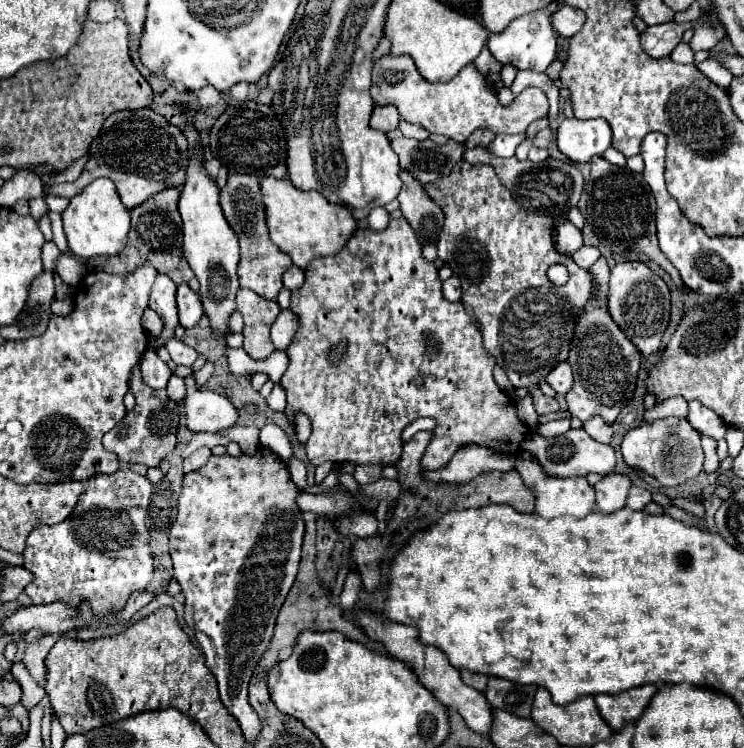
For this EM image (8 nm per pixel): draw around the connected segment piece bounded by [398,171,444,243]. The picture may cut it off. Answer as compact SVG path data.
M402 171L400 179L402 191L398 201L404 219L412 225L420 243L438 243L438 235L444 223L442 209L424 193L422 185L408 171Z

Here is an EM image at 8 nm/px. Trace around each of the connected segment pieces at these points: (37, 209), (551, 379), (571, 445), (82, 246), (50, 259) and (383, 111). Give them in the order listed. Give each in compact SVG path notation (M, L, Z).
M36 197L36 199L32 199L30 201L30 215L32 215L32 219L36 219L36 221L40 221L40 217L42 215L46 215L48 213L48 207L46 207L46 201L44 201L44 197Z
M560 363L556 369L552 369L552 373L548 373L546 381L552 385L552 389L560 395L566 395L572 385L574 385L574 377L572 377L572 367L568 363Z
M570 429L564 435L554 439L544 439L536 433L530 433L522 445L524 451L530 451L538 463L552 475L552 477L572 477L572 475L586 475L586 473L616 473L616 453L610 445L594 441L584 429Z
M96 179L88 187L84 187L82 193L74 195L70 199L70 205L62 213L62 221L70 253L74 257L90 259L96 255L116 255L128 241L130 211L124 209L116 193L116 185L112 185L112 181L108 179Z
M52 241L42 247L42 263L44 263L44 269L46 271L54 273L54 265L56 265L58 257L60 257L60 249Z
M384 105L384 107L374 107L372 111L372 119L370 119L370 127L372 129L378 129L382 133L388 133L388 131L394 131L400 123L400 113L396 107L392 105Z

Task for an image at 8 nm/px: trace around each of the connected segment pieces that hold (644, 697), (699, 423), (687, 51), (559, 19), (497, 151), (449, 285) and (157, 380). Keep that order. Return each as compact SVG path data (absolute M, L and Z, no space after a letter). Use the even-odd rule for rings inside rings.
M644 685L644 687L636 687L630 689L628 693L622 695L596 695L596 705L600 715L604 717L604 721L614 729L624 729L624 725L634 723L636 719L640 719L640 715L644 713L644 709L650 705L652 697L656 695L658 685Z
M690 401L688 403L688 421L690 425L704 435L710 435L714 439L722 439L728 425L724 425L724 421L720 421L720 417L716 417L716 413L712 413L708 407L700 405L698 401Z
M680 43L680 45L676 45L676 49L670 53L670 57L672 57L676 63L692 63L694 53L692 53L692 49L690 49L688 43Z
M562 5L560 11L554 13L554 17L552 17L552 27L556 29L558 35L572 37L572 35L576 35L582 29L584 21L586 21L586 17L584 17L584 13L580 9Z
M524 133L522 135L500 134L488 145L488 151L492 157L512 157L514 149L522 141L524 141Z
M450 277L444 281L442 285L442 293L448 301L460 301L460 295L462 295L462 289L460 289L460 281L458 277Z
M148 349L142 359L140 359L140 371L142 371L142 379L150 389L164 389L168 379L170 379L170 369L166 363L160 361L160 357Z

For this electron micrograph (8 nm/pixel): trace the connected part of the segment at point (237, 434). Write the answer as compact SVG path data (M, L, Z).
M232 426L224 429L224 431L216 431L222 437L228 437L230 441L238 443L242 453L254 453L258 447L258 428L245 426Z

